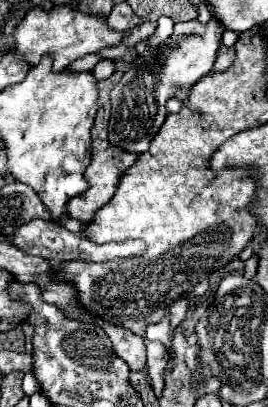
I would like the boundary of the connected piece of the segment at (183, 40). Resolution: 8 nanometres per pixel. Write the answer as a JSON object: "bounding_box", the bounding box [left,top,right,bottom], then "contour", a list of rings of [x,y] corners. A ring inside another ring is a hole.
{"bounding_box":[109,17,225,155],"contour":[[[213,17],[209,19],[209,23],[201,23],[199,19],[187,23],[175,23],[171,49],[167,45],[159,49],[157,55],[147,55],[139,71],[137,67],[133,67],[121,77],[121,81],[111,91],[111,119],[109,119],[111,145],[137,155],[149,149],[151,139],[157,135],[167,117],[165,103],[175,95],[175,87],[189,89],[193,83],[197,83],[203,75],[207,75],[213,69],[213,63],[221,47],[223,31],[225,31],[223,23],[219,23],[219,19]]]}

